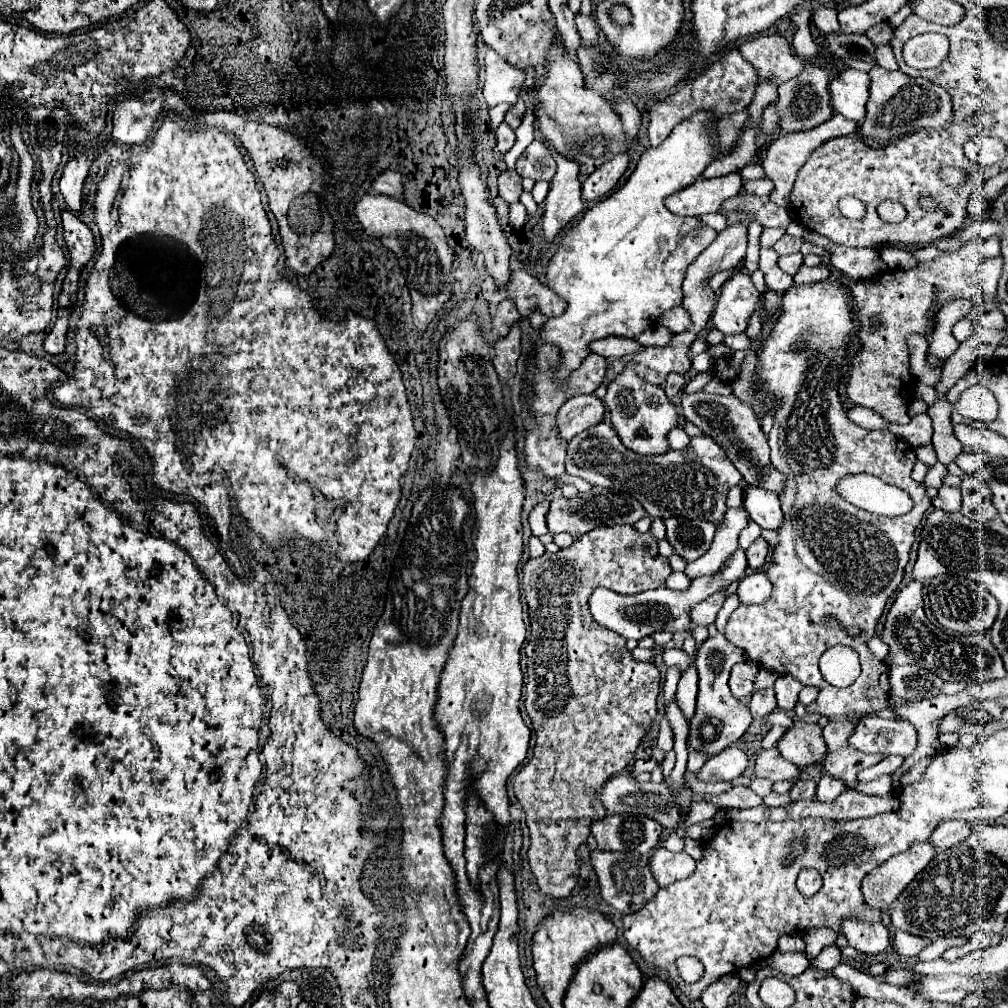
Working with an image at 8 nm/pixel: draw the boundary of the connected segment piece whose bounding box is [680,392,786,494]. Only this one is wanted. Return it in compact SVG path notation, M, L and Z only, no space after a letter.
M696 392L696 394L682 396L680 406L682 406L682 414L688 422L696 424L706 436L710 436L712 440L716 440L716 444L720 444L720 448L724 448L726 456L732 460L732 464L744 476L744 482L748 482L748 486L758 486L758 488L770 490L774 494L780 494L784 490L786 474L778 472L772 466L770 448L768 448L768 442L760 428L758 418L736 396L732 396L732 394L730 396L712 396L712 394Z

